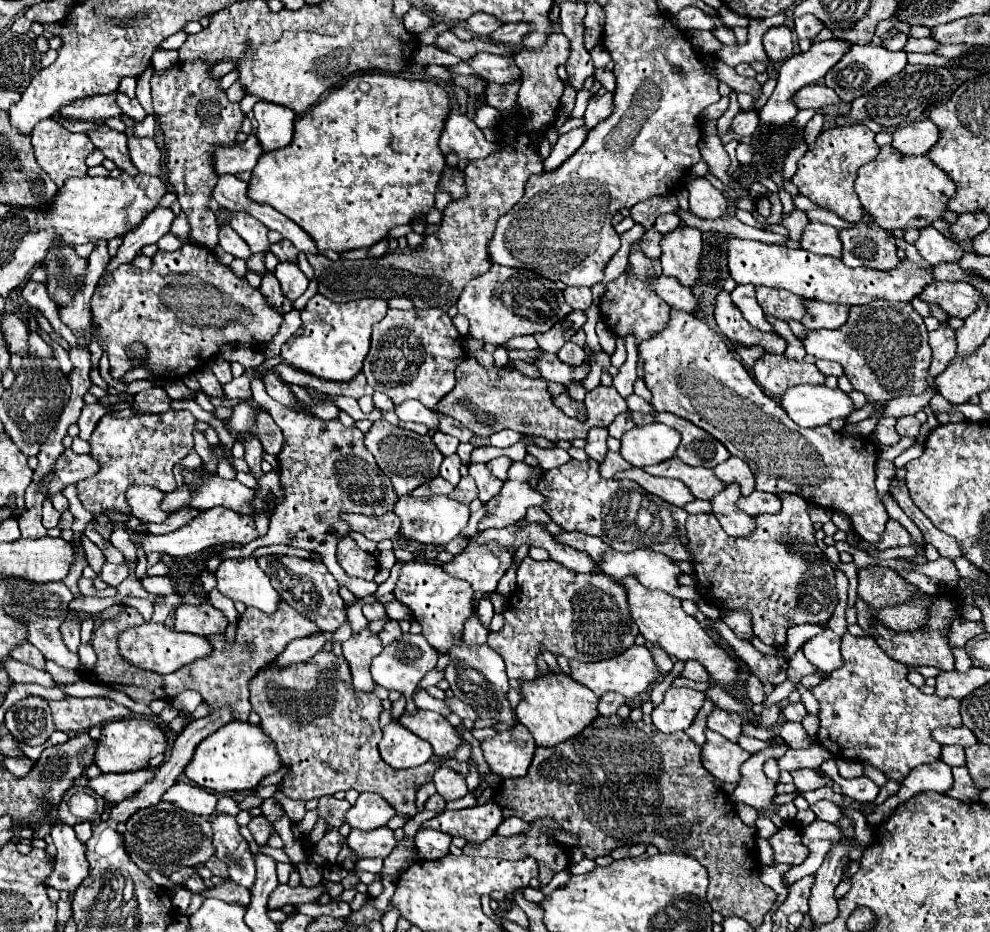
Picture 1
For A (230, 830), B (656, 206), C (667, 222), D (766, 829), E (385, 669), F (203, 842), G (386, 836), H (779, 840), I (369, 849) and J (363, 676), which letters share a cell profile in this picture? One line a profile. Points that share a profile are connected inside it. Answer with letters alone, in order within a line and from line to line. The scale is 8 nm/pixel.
A
B
C
D
E
F
G I
H
J

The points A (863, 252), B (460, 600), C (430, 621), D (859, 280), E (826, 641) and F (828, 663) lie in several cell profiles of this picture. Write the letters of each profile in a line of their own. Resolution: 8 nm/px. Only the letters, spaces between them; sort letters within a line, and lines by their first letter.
A
B C
D
E F

